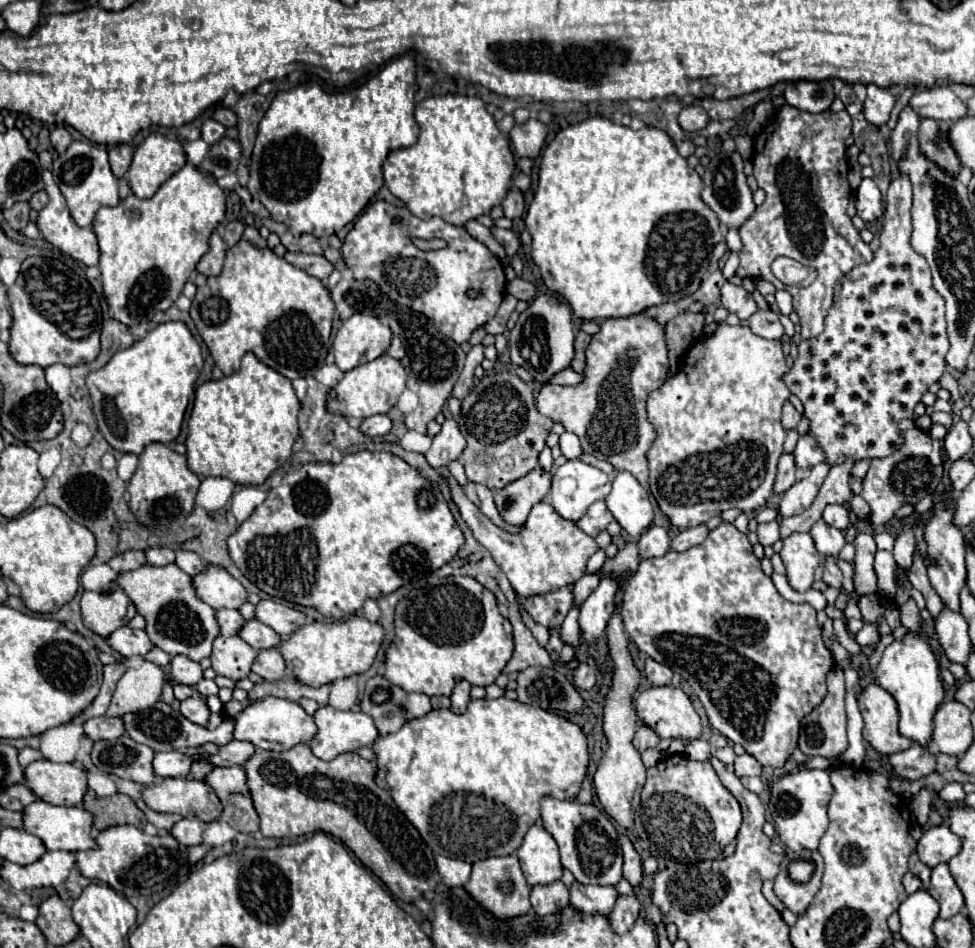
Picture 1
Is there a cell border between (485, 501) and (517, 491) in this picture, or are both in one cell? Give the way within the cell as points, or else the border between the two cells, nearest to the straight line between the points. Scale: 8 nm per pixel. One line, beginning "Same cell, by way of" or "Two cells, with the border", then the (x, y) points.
Two cells, with the border (494, 491), (494, 502), (496, 503), (500, 516), (504, 519), (504, 522), (516, 525)

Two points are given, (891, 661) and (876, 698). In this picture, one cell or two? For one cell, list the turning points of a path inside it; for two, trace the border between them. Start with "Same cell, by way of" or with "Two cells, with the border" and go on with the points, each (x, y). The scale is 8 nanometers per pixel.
Two cells, with the border (873, 679), (875, 683), (878, 683), (894, 698), (899, 714), (898, 732), (904, 738), (907, 738), (907, 741), (912, 741), (913, 743)

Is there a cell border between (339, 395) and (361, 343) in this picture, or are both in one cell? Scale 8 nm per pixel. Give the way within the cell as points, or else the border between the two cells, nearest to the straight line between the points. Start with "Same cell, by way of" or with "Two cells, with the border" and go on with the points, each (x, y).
Two cells, with the border (345, 373), (352, 370), (352, 368), (357, 368), (362, 364), (366, 364), (366, 362), (376, 360), (378, 356), (382, 356), (382, 354), (386, 353)

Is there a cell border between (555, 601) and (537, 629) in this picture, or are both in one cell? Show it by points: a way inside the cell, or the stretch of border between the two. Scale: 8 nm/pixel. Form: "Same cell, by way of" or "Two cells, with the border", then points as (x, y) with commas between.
Two cells, with the border (521, 607), (524, 607), (527, 610), (527, 613), (536, 622), (538, 622), (538, 624), (543, 624), (545, 627), (550, 628)

